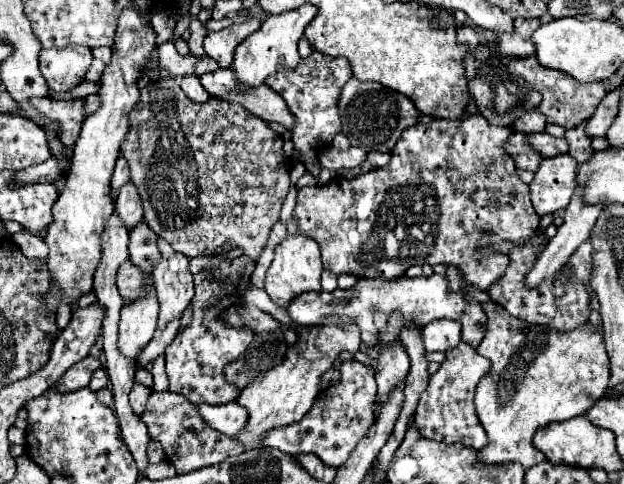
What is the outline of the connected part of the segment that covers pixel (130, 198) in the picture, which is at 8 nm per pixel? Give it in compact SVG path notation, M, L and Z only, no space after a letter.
M127 183L123 185L121 193L115 199L115 211L121 217L121 221L125 223L127 229L133 229L137 225L137 221L143 219L143 207L141 207L141 199L137 195L137 189Z

